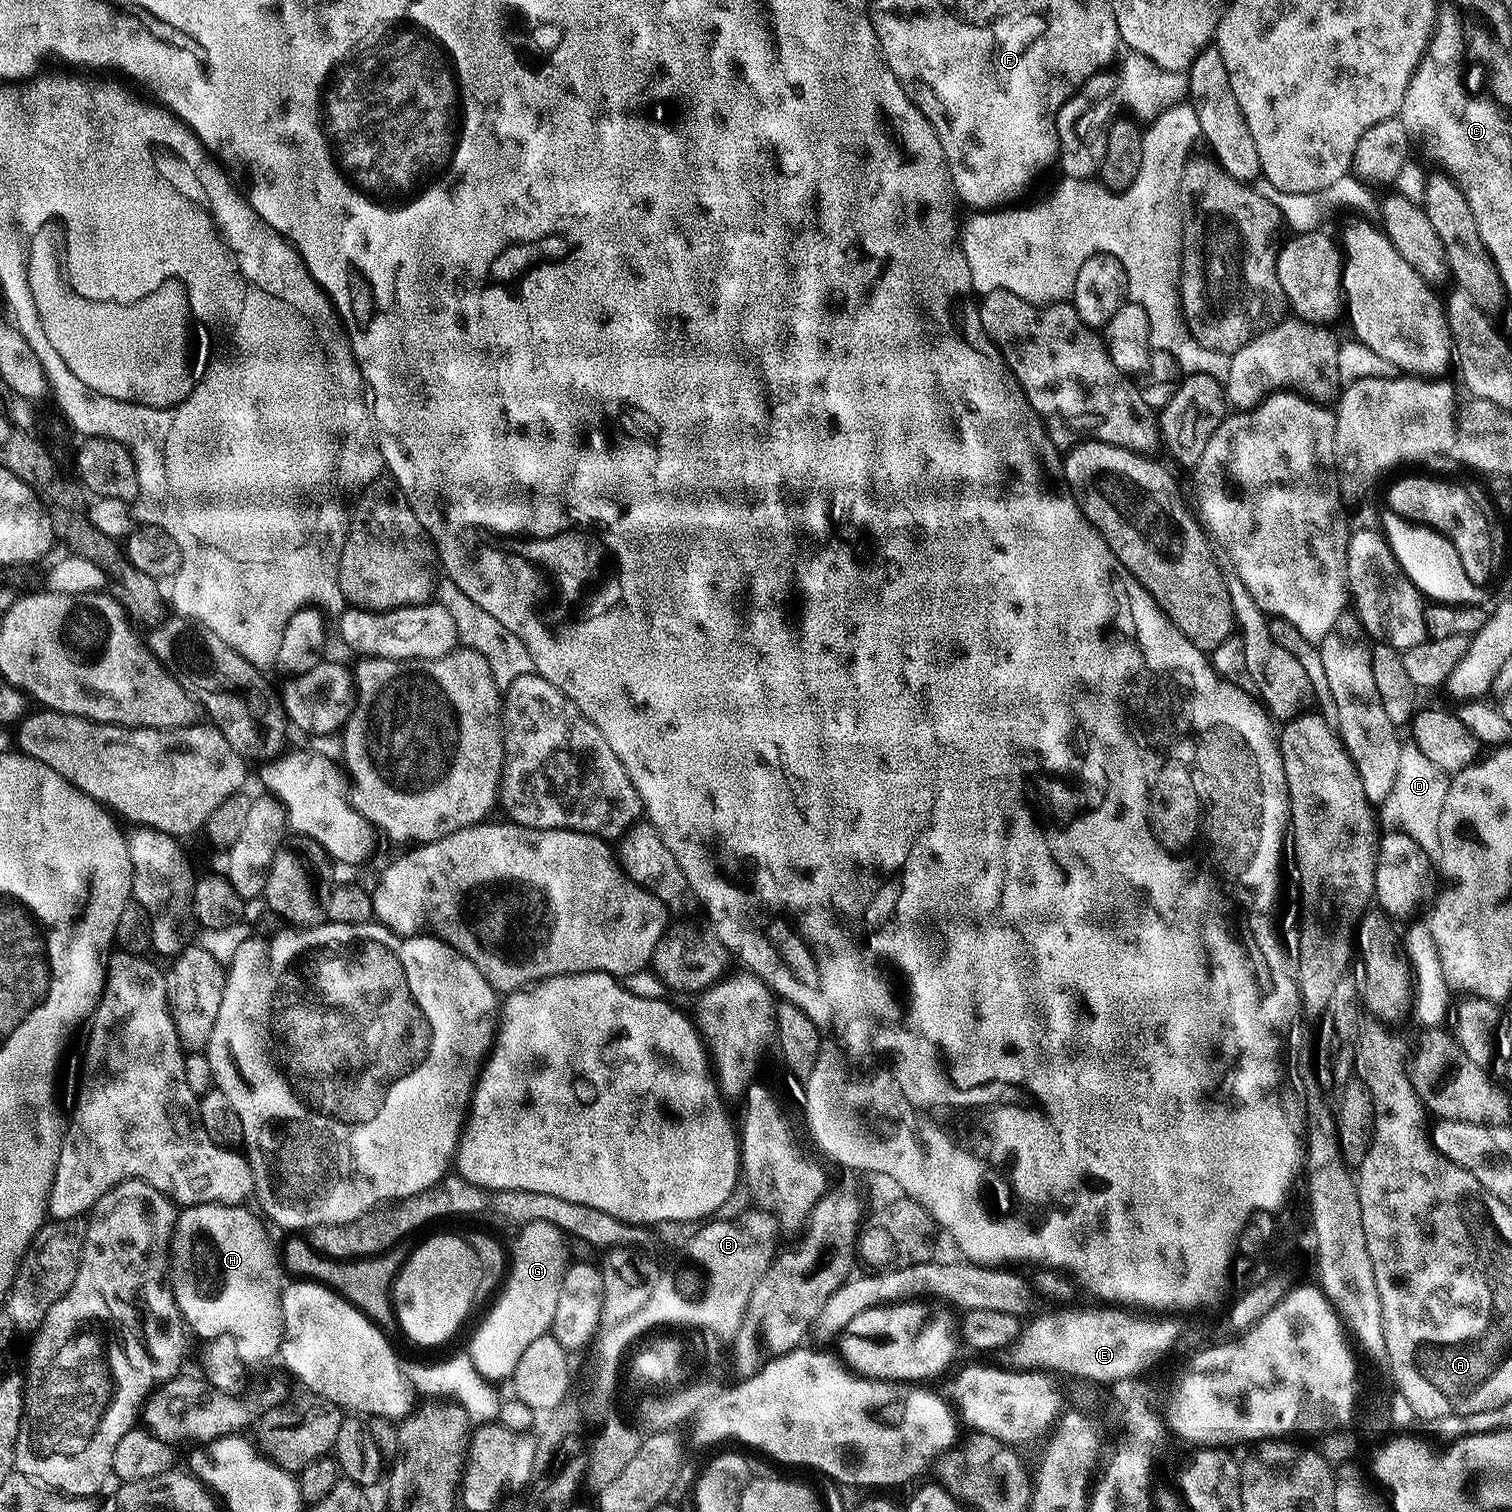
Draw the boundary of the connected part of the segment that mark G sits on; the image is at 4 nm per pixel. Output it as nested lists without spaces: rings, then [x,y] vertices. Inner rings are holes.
[[[530,1222],[523,1225],[519,1232],[516,1245],[510,1248],[510,1271],[506,1283],[491,1301],[492,1309],[477,1326],[466,1349],[466,1355],[472,1360],[480,1377],[489,1382],[511,1378],[514,1366],[518,1366],[518,1358],[522,1358],[530,1342],[549,1335],[562,1278],[570,1263],[566,1237],[563,1232],[550,1226],[550,1222]]]

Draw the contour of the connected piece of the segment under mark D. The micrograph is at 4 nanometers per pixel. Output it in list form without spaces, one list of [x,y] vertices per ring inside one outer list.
[[[1405,743],[1399,752],[1398,768],[1390,794],[1378,806],[1378,822],[1381,829],[1406,834],[1408,838],[1412,838],[1426,854],[1429,865],[1434,868],[1439,867],[1443,859],[1443,849],[1437,838],[1435,815],[1444,800],[1448,782],[1447,773],[1425,758],[1415,744]]]

